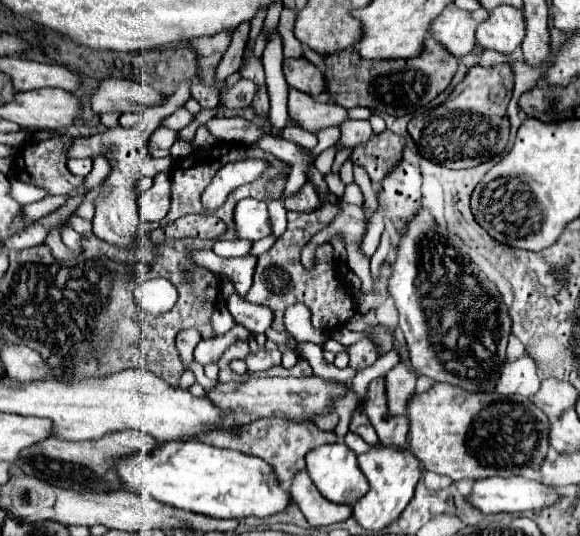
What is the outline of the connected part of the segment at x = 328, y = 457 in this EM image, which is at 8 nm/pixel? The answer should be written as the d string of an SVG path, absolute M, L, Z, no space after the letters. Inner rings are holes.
M343 442L337 444L327 444L321 448L313 448L307 454L307 472L313 480L313 484L317 486L317 490L331 502L335 504L347 504L353 506L361 496L365 496L365 492L369 490L367 478L361 474L359 466L357 466L357 456L351 448L347 448Z

